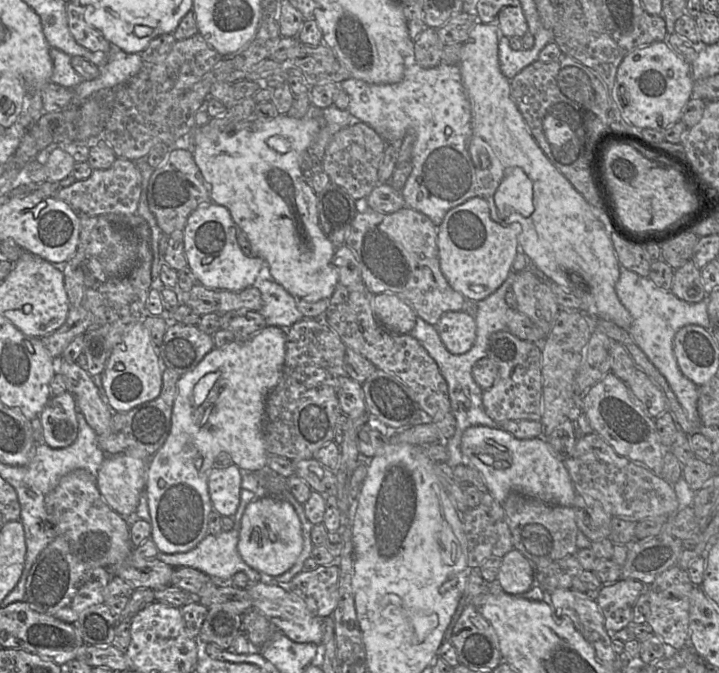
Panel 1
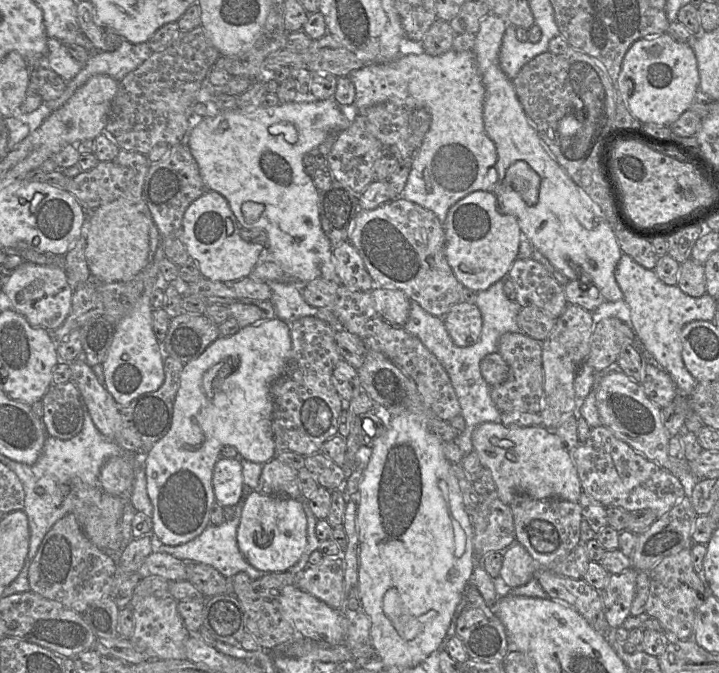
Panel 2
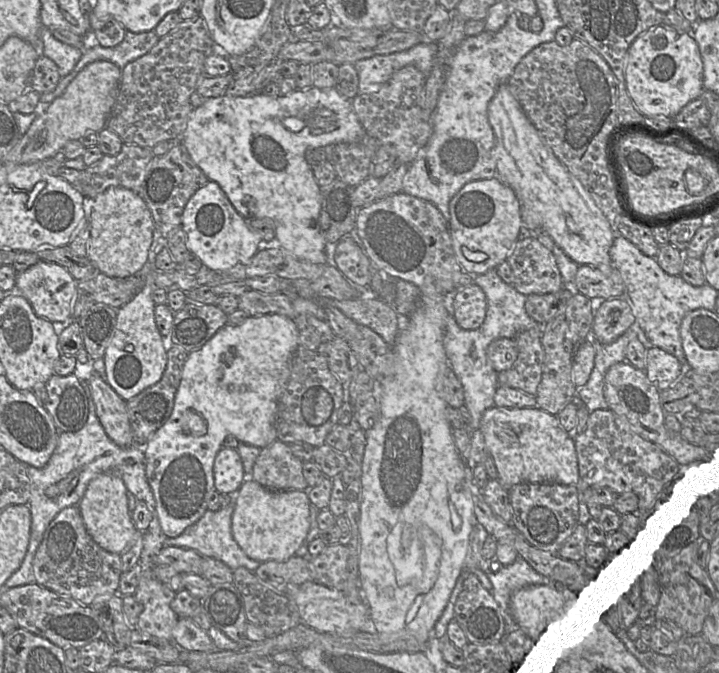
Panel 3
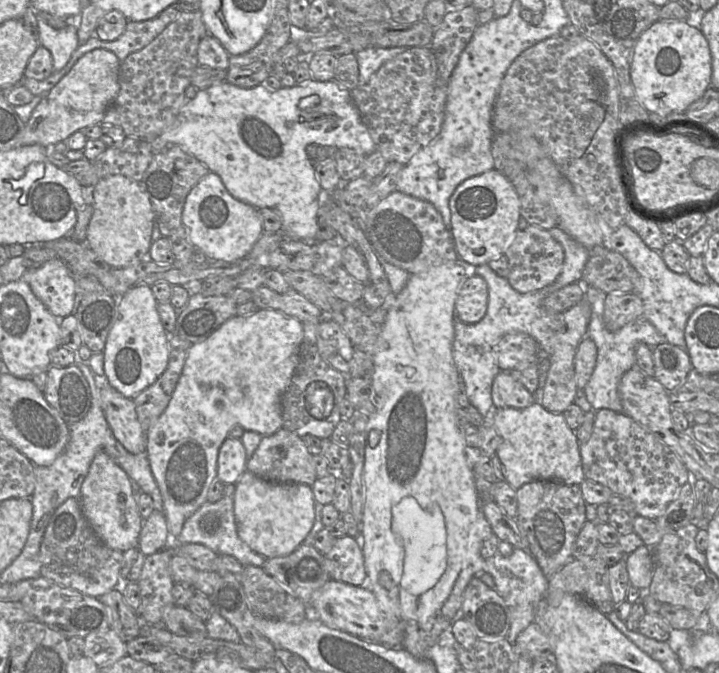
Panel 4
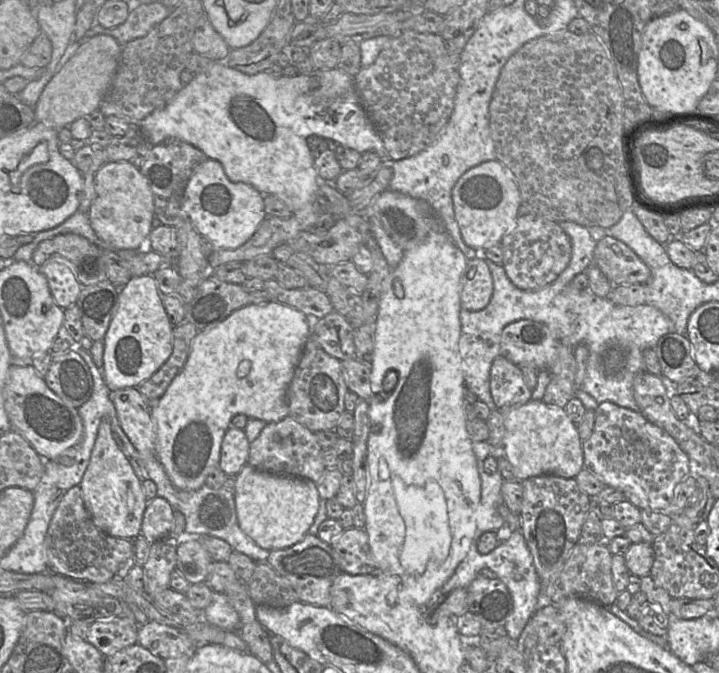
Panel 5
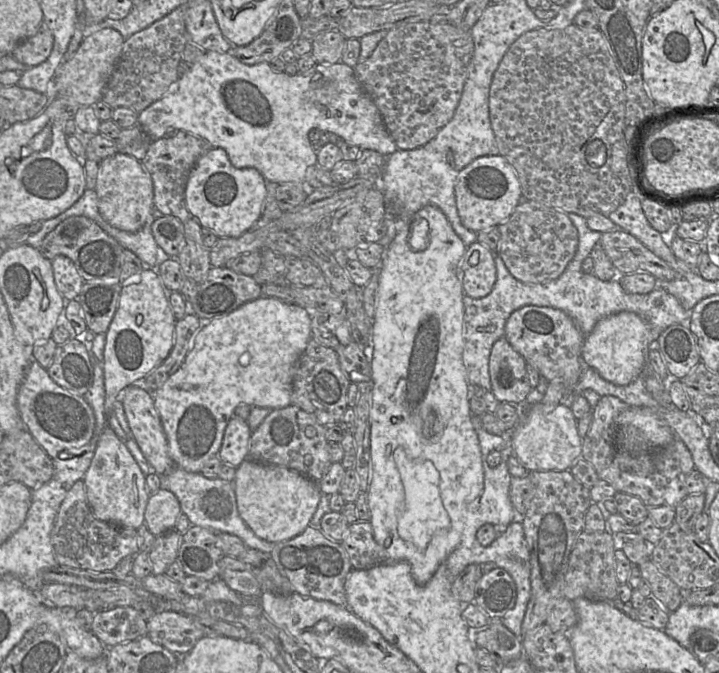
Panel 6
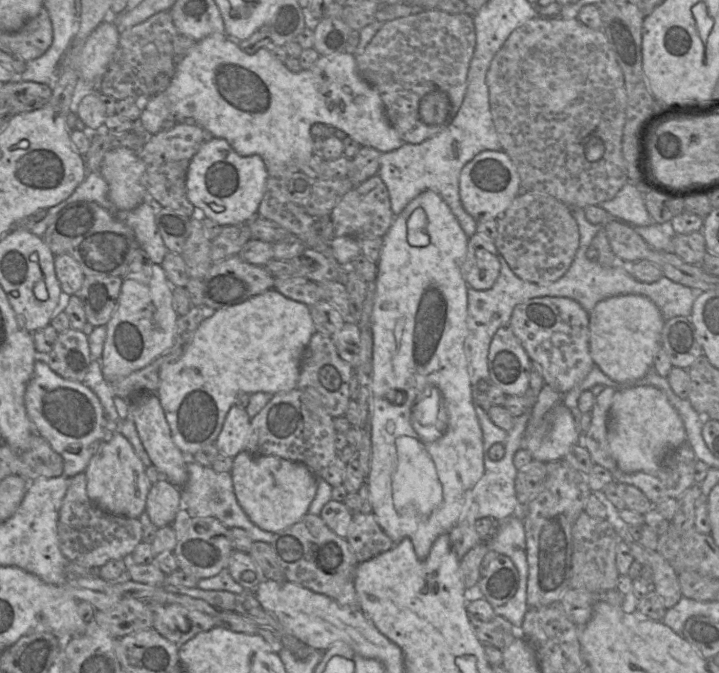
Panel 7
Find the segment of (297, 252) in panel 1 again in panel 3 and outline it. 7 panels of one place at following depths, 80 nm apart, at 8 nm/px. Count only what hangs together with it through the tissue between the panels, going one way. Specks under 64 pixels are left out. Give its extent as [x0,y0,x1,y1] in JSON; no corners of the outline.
[181,86,366,264]

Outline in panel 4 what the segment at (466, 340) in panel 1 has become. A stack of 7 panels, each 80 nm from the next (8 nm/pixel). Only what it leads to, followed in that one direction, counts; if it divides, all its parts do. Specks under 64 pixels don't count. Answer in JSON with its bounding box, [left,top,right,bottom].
[455,275,488,324]

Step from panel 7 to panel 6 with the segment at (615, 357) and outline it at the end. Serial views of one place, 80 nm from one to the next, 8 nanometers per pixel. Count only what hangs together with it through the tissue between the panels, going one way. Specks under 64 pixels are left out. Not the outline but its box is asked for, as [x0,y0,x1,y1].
[582,311,658,385]

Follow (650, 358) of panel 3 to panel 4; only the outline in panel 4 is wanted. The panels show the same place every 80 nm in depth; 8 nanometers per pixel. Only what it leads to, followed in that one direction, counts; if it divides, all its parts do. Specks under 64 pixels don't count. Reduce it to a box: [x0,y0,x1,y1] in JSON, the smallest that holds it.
[652,341,693,392]

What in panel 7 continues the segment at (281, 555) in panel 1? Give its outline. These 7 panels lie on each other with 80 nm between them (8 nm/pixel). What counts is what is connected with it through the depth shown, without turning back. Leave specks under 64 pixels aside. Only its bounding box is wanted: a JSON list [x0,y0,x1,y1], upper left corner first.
[231,451,318,533]

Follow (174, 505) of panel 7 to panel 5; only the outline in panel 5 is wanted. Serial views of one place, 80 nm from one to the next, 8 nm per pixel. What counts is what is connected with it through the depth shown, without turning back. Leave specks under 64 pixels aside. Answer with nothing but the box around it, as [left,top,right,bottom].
[141,496,175,545]

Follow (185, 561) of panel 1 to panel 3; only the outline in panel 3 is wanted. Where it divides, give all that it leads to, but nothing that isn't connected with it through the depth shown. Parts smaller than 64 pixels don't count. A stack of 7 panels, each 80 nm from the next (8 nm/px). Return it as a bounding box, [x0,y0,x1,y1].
[163,505,261,572]

